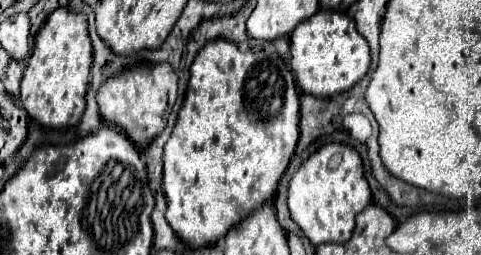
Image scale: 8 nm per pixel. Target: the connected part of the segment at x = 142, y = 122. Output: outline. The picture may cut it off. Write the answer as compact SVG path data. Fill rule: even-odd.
M141 64L107 78L99 92L97 104L103 120L121 128L135 144L151 142L167 126L167 118L177 98L177 74L169 64Z

